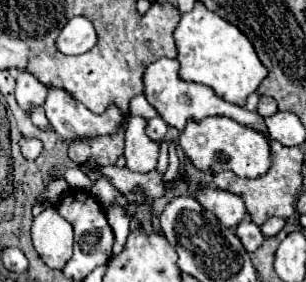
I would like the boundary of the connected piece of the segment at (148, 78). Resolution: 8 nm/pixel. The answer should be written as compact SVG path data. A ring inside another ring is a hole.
M157 59L153 61L151 65L145 67L145 73L143 73L143 95L147 97L149 105L157 109L157 113L163 117L163 121L179 131L183 131L185 123L189 119L203 119L203 117L209 117L209 115L227 115L243 125L249 125L261 133L267 135L267 129L265 129L265 123L263 123L263 117L259 113L253 113L253 111L247 111L245 107L239 107L239 105L233 105L233 103L227 103L223 99L219 99L213 89L209 89L207 85L197 85L197 83L187 83L187 81L181 81L177 77L177 61L175 59Z

